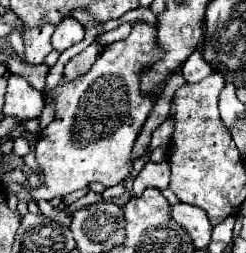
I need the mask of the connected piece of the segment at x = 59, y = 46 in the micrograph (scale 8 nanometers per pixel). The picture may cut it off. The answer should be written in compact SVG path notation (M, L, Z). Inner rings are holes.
M68 16L60 22L60 26L56 26L56 32L52 36L52 46L54 46L54 50L64 52L66 48L80 42L82 38L84 38L84 28L80 26L80 22L76 22L72 16Z

